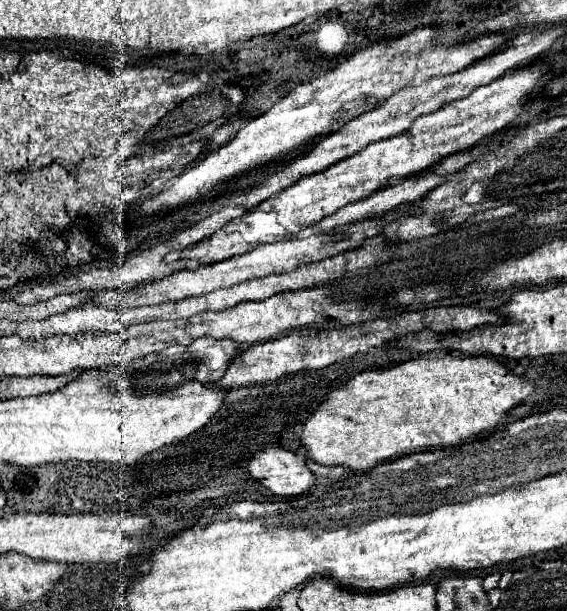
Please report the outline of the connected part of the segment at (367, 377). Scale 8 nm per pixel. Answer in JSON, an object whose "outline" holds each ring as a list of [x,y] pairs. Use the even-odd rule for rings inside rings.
{"outline":[[[488,355],[412,358],[392,369],[362,371],[342,387],[334,389],[304,423],[300,443],[308,451],[308,457],[320,465],[342,465],[356,471],[366,471],[386,459],[408,455],[418,447],[458,446],[466,439],[498,425],[506,417],[506,411],[530,393],[530,383],[524,383]]]}

